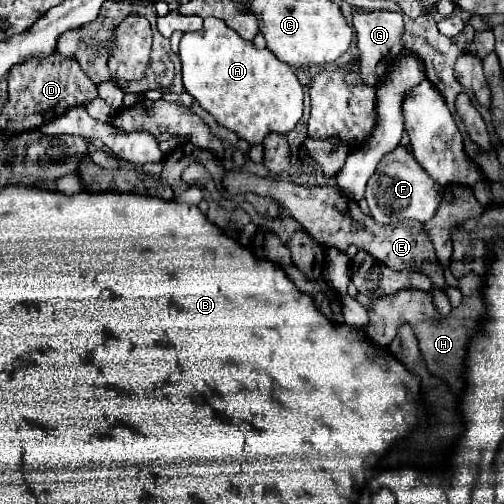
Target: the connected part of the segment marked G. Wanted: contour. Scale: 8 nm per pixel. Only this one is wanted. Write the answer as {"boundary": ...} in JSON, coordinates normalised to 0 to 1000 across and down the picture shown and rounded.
{"boundary":[[[706,20],[698,32],[698,48],[706,56],[706,75],[710,75],[710,99],[714,99],[714,151],[730,171],[746,171],[754,155],[766,147],[766,139],[794,115],[798,103],[798,63],[802,63],[802,44],[798,28],[770,24],[770,20],[746,20],[746,24],[714,24]]]}

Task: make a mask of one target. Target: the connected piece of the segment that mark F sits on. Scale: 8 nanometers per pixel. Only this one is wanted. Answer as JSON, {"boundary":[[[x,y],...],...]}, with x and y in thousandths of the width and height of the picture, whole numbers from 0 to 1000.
{"boundary":[[[790,290],[754,317],[746,341],[730,357],[726,397],[734,425],[750,444],[794,444],[802,437],[849,440],[865,425],[869,401],[877,401],[877,377],[881,373],[869,369],[869,361],[861,361],[837,329],[829,329],[817,302],[806,290]]]}

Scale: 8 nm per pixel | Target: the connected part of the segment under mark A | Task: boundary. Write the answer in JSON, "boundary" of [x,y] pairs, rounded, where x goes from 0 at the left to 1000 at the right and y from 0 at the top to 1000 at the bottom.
{"boundary":[[[409,36],[401,60],[361,71],[353,107],[361,119],[361,151],[369,183],[381,187],[397,202],[397,210],[429,234],[437,250],[448,250],[452,258],[468,262],[496,286],[520,286],[536,262],[567,266],[599,234],[603,179],[579,135],[567,131],[567,123],[544,115],[536,99],[512,99],[504,83],[476,75],[464,60],[448,52],[448,44],[433,36]]]}

